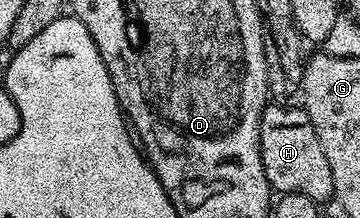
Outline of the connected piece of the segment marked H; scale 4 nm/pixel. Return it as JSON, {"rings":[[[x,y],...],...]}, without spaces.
{"rings":[[[285,102],[266,103],[261,115],[259,150],[263,158],[263,174],[267,174],[267,182],[274,193],[294,192],[318,202],[328,201],[333,196],[333,179],[331,166],[327,166],[327,154],[323,154],[319,146],[319,138],[311,126],[311,118],[306,114],[304,107],[288,108],[287,105]]]}

